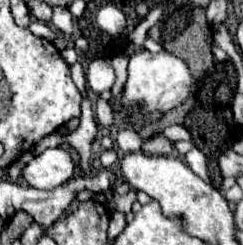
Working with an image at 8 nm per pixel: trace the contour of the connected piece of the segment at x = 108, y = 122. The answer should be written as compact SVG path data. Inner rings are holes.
M97 99L95 103L95 119L101 127L111 127L113 121L115 121L115 113L113 113L113 107L109 101L105 99Z

